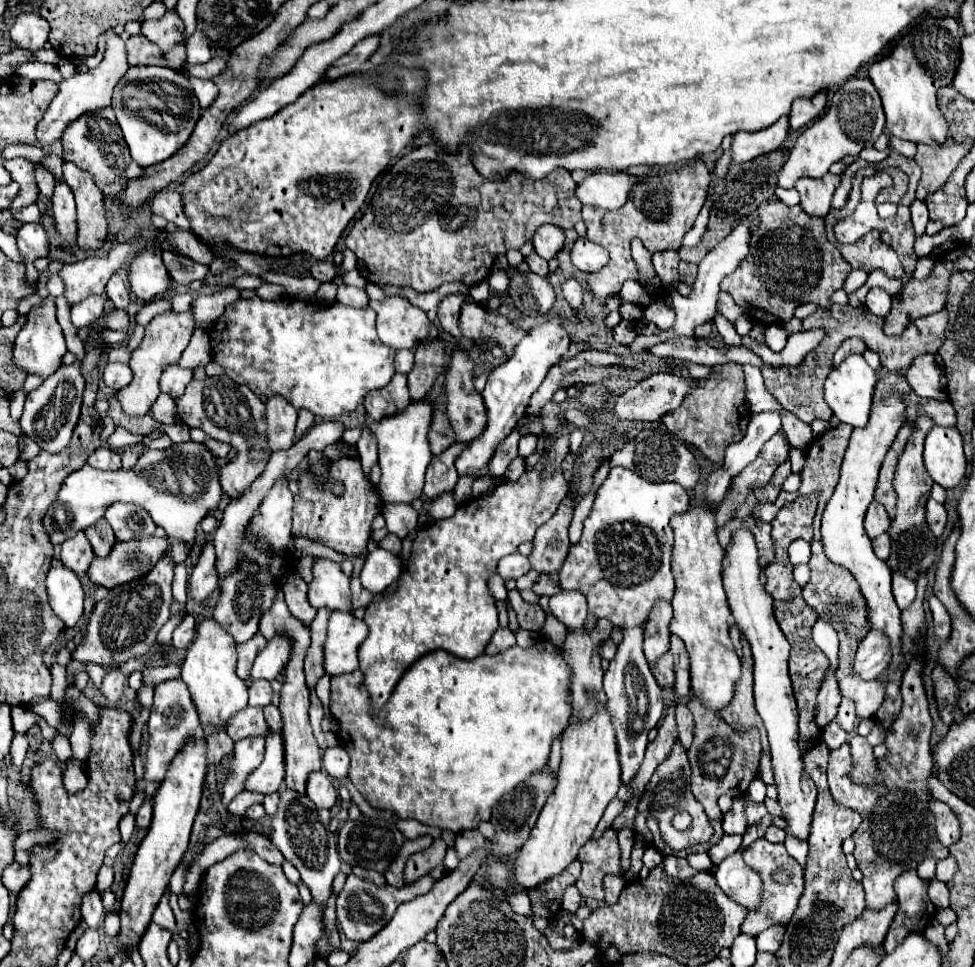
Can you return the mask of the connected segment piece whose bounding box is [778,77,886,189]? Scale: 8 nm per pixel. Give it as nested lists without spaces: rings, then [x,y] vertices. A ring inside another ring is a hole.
[[[850,79],[838,89],[834,89],[830,107],[822,119],[818,119],[812,127],[808,127],[794,143],[794,149],[788,155],[780,175],[778,187],[792,189],[798,179],[804,177],[824,177],[832,163],[840,161],[844,155],[858,155],[864,147],[874,145],[874,141],[884,131],[884,111],[880,103],[880,95],[870,79]]]

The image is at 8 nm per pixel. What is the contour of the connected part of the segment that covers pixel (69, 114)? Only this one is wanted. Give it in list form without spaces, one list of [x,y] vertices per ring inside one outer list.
[[[110,33],[110,35],[108,35],[108,41],[106,41],[106,51],[104,51],[102,63],[100,63],[96,69],[90,69],[90,71],[84,73],[84,75],[72,75],[70,79],[64,79],[64,81],[60,83],[60,89],[58,89],[56,97],[52,99],[52,103],[50,103],[44,119],[38,123],[38,129],[36,129],[36,139],[38,139],[38,143],[42,143],[42,145],[52,145],[52,143],[60,141],[64,129],[66,129],[72,121],[76,121],[78,117],[82,117],[84,113],[110,107],[112,89],[114,89],[114,85],[124,77],[126,69],[128,69],[128,61],[126,61],[124,41],[122,41],[118,35],[112,35],[112,33]]]

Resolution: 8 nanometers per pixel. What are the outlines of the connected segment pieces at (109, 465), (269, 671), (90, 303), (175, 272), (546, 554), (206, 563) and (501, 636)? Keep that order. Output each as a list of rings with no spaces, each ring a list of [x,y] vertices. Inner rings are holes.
[[[98,447],[88,457],[88,465],[94,467],[94,469],[112,469],[112,471],[118,471],[122,467],[120,453],[118,451],[112,451],[110,447]]]
[[[274,637],[256,657],[250,677],[246,679],[246,685],[250,687],[258,679],[276,679],[282,671],[282,665],[286,665],[286,657],[290,657],[290,641],[282,641],[280,637]]]
[[[90,295],[86,301],[74,303],[72,305],[72,323],[76,327],[86,327],[86,325],[94,323],[104,311],[106,299],[108,299],[106,295]]]
[[[164,251],[162,259],[170,277],[180,285],[188,285],[196,279],[204,279],[204,275],[208,273],[208,267],[192,261],[190,257],[180,257],[174,251]]]
[[[562,501],[556,515],[548,519],[542,527],[538,527],[534,537],[532,553],[528,555],[528,561],[532,569],[538,573],[554,573],[562,567],[566,555],[568,555],[568,525],[572,521],[572,509]]]
[[[206,543],[198,559],[198,565],[194,567],[188,581],[188,593],[196,603],[204,603],[204,599],[218,587],[218,577],[214,577],[214,561],[216,561],[214,545]]]
[[[498,627],[498,629],[496,629],[496,633],[492,635],[492,641],[490,641],[490,645],[492,645],[496,651],[508,649],[508,647],[516,645],[514,633],[512,633],[508,627]]]

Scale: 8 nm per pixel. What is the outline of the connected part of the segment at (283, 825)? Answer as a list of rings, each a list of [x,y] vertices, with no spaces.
[[[282,787],[278,811],[272,817],[272,845],[282,851],[286,861],[290,861],[298,871],[302,881],[308,885],[314,903],[326,911],[326,903],[332,895],[332,881],[340,873],[340,857],[336,849],[336,833],[330,831],[330,811],[314,805],[306,793]]]

